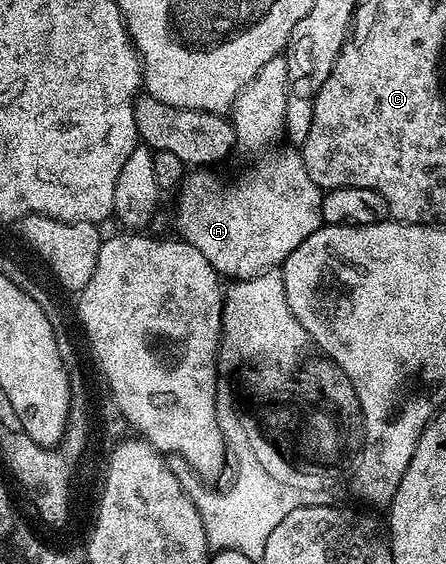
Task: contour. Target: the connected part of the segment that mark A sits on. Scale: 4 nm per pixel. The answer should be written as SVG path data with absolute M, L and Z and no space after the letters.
M282 54L274 55L269 61L265 61L265 65L257 73L257 77L253 81L249 81L249 85L245 85L242 93L235 98L235 106L229 112L229 118L232 125L235 126L235 141L238 150L244 151L247 155L259 155L255 159L255 164L251 167L251 172L244 179L239 179L236 183L231 183L228 187L223 187L223 183L214 175L211 169L195 169L184 178L181 186L178 188L179 208L175 211L175 223L179 226L178 234L181 236L182 242L193 245L201 253L205 253L205 261L209 261L209 265L213 265L213 269L228 280L238 281L241 279L252 279L258 275L263 275L267 271L274 271L282 268L283 263L289 257L289 253L293 253L293 249L297 249L297 245L301 245L301 241L305 241L305 237L313 234L317 228L324 226L323 214L321 213L321 205L323 204L324 192L313 181L313 177L309 177L309 173L305 169L305 161L302 154L296 148L290 145L282 145L285 139L285 105L287 104L287 61Z

